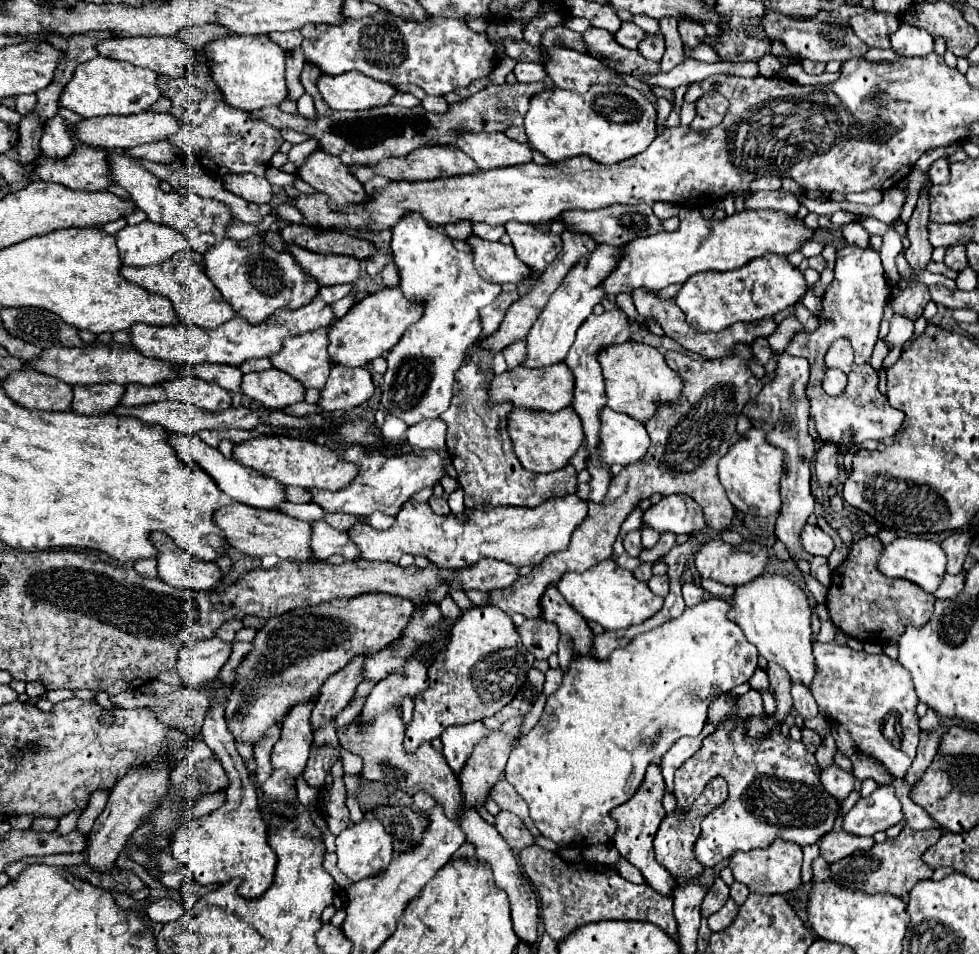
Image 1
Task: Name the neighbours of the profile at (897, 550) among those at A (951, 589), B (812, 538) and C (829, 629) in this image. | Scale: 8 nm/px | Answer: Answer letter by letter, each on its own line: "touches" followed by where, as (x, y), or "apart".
A: touches (940, 583)
B: apart
C: apart

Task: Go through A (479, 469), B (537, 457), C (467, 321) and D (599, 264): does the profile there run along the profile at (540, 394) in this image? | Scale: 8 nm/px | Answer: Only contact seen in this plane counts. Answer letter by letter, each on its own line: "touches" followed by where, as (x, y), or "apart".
A: touches (497, 402)
B: touches (542, 410)
C: apart
D: touches (541, 367)

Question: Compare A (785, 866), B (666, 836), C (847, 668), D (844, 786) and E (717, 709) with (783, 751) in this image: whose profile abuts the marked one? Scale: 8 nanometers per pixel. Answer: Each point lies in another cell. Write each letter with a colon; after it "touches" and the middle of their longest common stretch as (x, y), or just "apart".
A: touches (767, 846)
B: touches (706, 815)
C: apart
D: touches (825, 790)
E: touches (722, 721)

